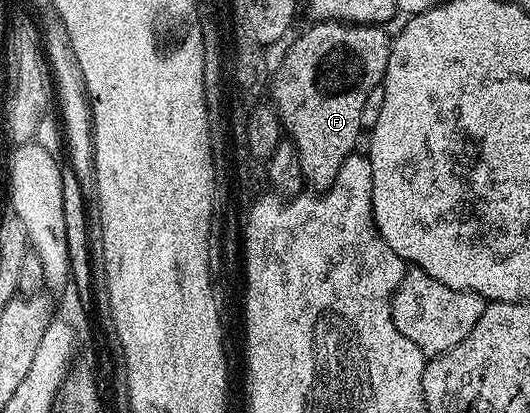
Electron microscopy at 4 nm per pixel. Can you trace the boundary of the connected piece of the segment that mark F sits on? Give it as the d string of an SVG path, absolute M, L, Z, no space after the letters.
M323 20L310 25L302 36L292 37L293 45L286 50L277 73L272 73L271 81L276 85L276 91L271 99L282 129L299 150L299 166L303 166L306 181L317 187L314 189L324 190L335 183L346 158L354 155L355 138L362 130L363 102L367 102L367 94L381 87L384 81L391 36L385 33L384 27L375 24Z

